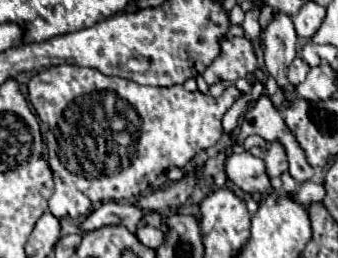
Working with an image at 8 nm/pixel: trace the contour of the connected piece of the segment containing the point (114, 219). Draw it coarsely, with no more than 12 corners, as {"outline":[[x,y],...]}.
{"outline":[[104,203],[80,225],[94,231],[104,225],[124,225],[136,233],[146,209],[130,203]]}

